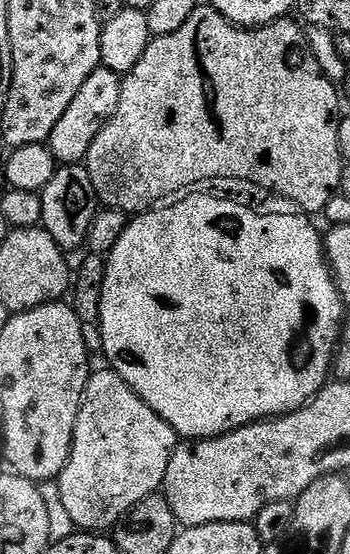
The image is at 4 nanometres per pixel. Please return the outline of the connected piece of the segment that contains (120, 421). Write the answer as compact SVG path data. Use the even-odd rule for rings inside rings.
M112 369L95 370L84 389L80 413L74 430L74 444L66 468L58 474L58 499L66 515L82 533L106 533L149 495L163 490L168 461L178 447L180 436L154 412Z

